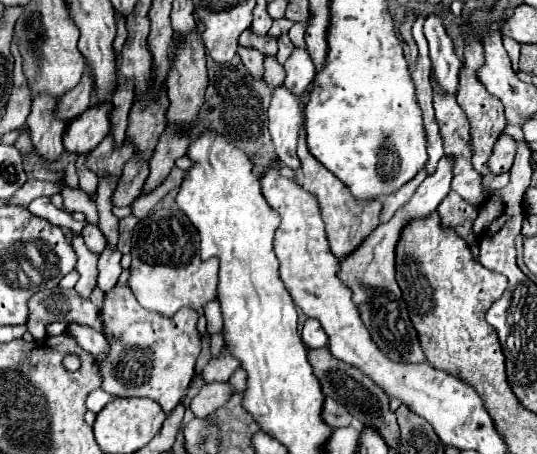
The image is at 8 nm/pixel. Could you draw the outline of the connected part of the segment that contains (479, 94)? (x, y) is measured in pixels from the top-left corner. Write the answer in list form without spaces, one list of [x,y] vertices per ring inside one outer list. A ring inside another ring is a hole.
[[[466,37],[466,63],[460,71],[460,89],[458,89],[458,103],[464,109],[468,121],[470,121],[470,137],[472,137],[472,147],[474,147],[474,155],[472,155],[472,165],[476,167],[476,171],[484,177],[490,175],[488,171],[488,157],[492,153],[492,147],[496,143],[496,137],[502,135],[502,129],[506,125],[504,119],[504,107],[500,103],[500,99],[496,99],[494,95],[490,95],[486,91],[486,87],[476,79],[476,69],[480,65],[484,65],[484,47],[482,43],[478,43],[472,37]]]

